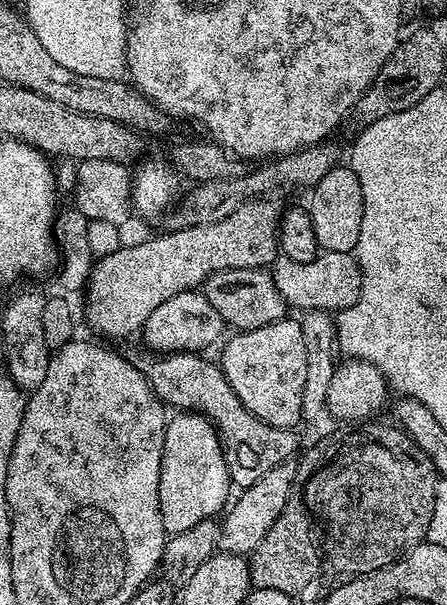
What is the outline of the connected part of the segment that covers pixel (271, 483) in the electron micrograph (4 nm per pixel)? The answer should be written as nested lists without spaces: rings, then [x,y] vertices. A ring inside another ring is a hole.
[[[294,460],[281,463],[277,467],[273,467],[273,471],[265,471],[265,475],[261,475],[261,479],[257,479],[249,488],[242,490],[238,494],[239,498],[237,498],[238,496],[234,498],[235,506],[233,506],[233,501],[233,504],[221,517],[219,549],[222,552],[249,555],[254,551],[257,543],[261,543],[261,539],[265,539],[269,527],[273,527],[273,523],[277,523],[277,515],[281,515],[281,511],[285,511],[285,503],[289,499],[292,487],[295,486],[296,472],[297,465]]]

